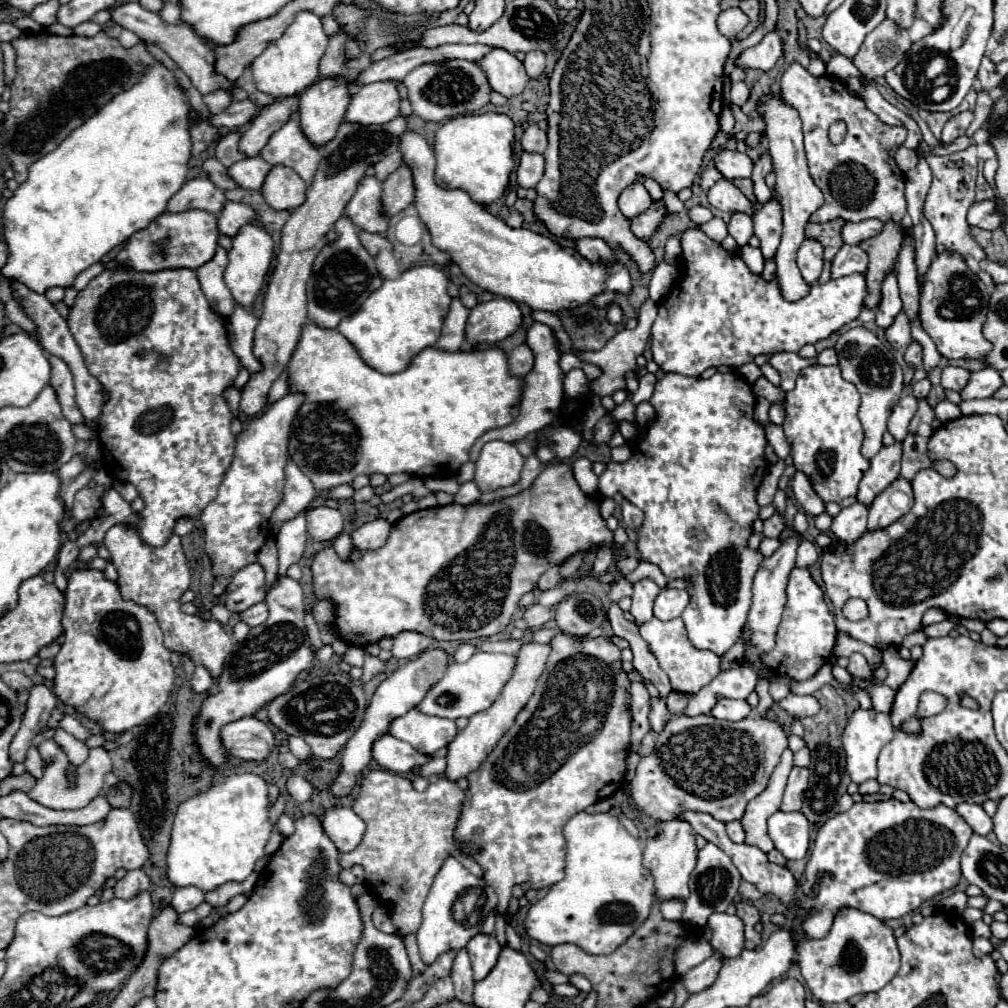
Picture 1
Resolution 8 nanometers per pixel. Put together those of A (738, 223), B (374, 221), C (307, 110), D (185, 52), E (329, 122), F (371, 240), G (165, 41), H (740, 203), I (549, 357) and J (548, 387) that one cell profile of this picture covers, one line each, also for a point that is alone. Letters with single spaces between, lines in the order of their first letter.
A
B
C E
D G
F
H
I J

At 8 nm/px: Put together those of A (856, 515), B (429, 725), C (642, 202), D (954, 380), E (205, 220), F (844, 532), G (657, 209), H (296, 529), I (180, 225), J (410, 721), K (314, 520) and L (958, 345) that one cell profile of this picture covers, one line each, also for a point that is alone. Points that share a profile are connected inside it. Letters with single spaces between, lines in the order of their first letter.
A F
B J
C
D
E I
G
H
K
L

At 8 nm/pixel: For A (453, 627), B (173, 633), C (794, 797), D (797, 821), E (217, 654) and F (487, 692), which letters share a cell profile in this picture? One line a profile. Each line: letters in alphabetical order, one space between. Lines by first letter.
A
B E
C
D
F

